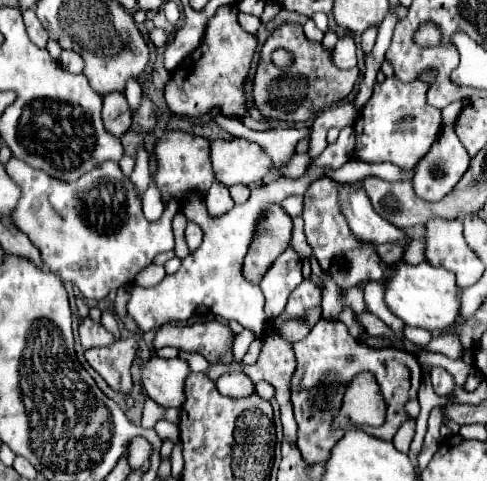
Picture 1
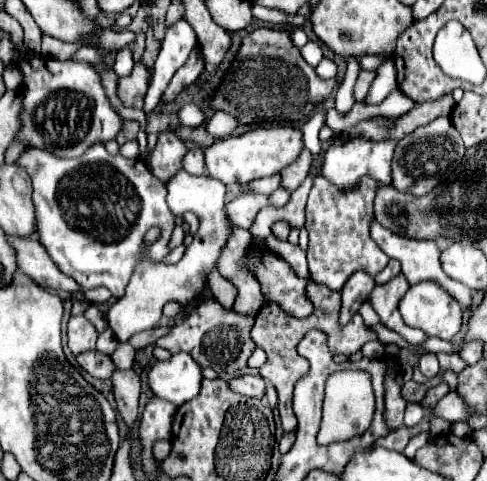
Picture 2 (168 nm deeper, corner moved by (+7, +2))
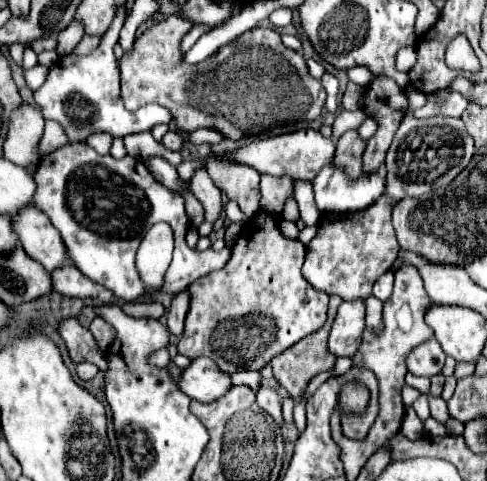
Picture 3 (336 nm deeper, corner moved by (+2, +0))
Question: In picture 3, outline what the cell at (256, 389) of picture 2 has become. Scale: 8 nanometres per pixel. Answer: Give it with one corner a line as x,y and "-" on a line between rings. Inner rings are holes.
261,387
257,391
257,403
263,411
267,411
279,425
283,425
283,415
281,415
281,403
279,403
279,397
273,389
267,389
267,387

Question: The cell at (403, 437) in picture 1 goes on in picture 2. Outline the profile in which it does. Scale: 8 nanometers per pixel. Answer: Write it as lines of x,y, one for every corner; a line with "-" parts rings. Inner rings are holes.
408,403
406,415
404,415
404,425
406,425
406,427
414,427
422,417
424,417
422,407
420,407
418,403

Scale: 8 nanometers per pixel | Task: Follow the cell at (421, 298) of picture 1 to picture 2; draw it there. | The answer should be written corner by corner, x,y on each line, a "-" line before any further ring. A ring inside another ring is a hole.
420,281
416,285
410,285
410,289
400,299
400,313
406,325
422,329
430,337
440,337
444,341
450,341
460,331
462,323
460,303
448,291
444,291
444,287
436,281

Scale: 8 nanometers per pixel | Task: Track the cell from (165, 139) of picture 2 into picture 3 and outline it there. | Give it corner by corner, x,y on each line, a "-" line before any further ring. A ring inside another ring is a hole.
167,131
163,135
163,139
161,139
161,145
167,147
167,149
171,149
171,151
179,151
181,145
183,145
183,135
177,133
177,131

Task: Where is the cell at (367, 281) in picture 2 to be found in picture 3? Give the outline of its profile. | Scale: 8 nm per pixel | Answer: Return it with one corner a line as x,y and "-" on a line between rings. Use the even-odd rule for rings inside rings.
363,299
343,301
339,305
337,317
333,321
327,349
335,357
353,357
353,353
357,353
357,341
361,337
361,329
365,329
365,303
363,303

